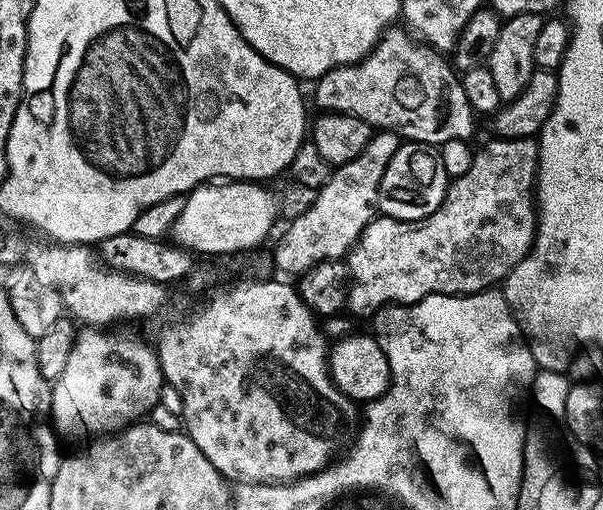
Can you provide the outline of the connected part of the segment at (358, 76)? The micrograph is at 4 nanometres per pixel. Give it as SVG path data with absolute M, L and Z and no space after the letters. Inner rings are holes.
M398 28L384 29L379 41L361 60L354 61L352 65L331 69L318 77L314 82L316 110L357 115L357 119L365 119L365 123L369 123L372 130L398 133L400 138L420 141L426 145L438 147L449 139L471 141L474 138L477 114L469 99L465 99L465 87L460 74L444 54L416 39L406 28Z

